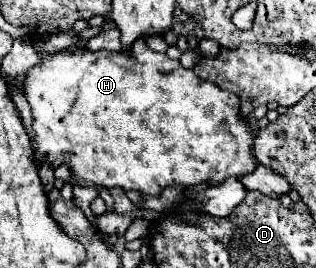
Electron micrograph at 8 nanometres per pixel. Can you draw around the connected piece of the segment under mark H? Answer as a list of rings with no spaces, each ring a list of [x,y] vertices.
[[[143,38],[135,40],[131,46],[131,52],[107,52],[107,50],[87,50],[87,48],[77,48],[77,50],[61,50],[61,52],[47,52],[47,50],[37,50],[37,56],[41,62],[33,68],[27,70],[27,76],[23,80],[23,94],[31,106],[33,114],[33,130],[35,130],[35,154],[33,160],[39,164],[49,164],[51,168],[57,168],[61,164],[67,164],[71,174],[79,180],[89,182],[91,186],[101,186],[101,188],[123,188],[123,190],[139,190],[143,194],[159,194],[165,186],[173,184],[183,184],[183,186],[195,186],[199,182],[209,180],[211,184],[221,184],[229,176],[239,176],[253,172],[257,162],[251,156],[251,144],[253,144],[253,134],[247,126],[247,122],[239,116],[239,96],[227,90],[221,90],[217,84],[201,80],[195,76],[191,70],[183,68],[179,60],[169,60],[167,54],[153,52]]]

